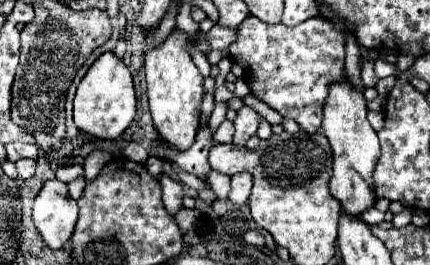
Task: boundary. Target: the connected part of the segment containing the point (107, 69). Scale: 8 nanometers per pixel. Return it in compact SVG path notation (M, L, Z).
M103 52L87 70L81 84L77 86L75 106L73 106L75 126L81 132L91 134L95 138L113 140L129 128L129 124L135 118L135 112L137 112L137 98L135 98L135 84L129 68L113 52Z

